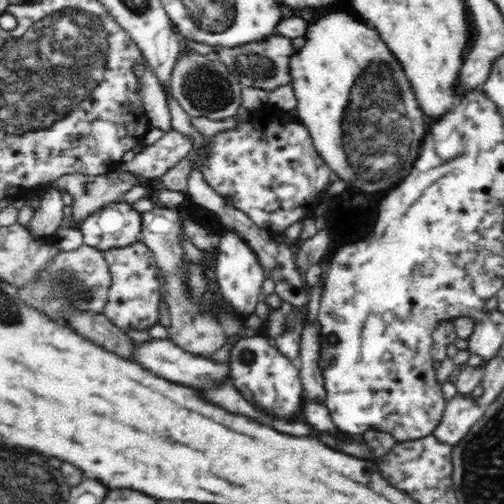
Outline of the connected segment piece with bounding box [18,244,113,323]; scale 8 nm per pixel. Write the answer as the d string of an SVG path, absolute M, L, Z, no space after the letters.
M83 244L76 250L59 253L51 263L48 278L32 285L18 287L18 297L24 303L46 313L50 319L64 323L66 320L63 312L70 307L80 311L102 313L112 282L103 251Z

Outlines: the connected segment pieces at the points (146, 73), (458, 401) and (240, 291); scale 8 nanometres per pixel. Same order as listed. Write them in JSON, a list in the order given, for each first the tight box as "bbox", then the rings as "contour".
[{"bbox":[132,61,171,133],"contour":[[[147,61],[136,63],[132,68],[139,80],[139,99],[145,108],[150,126],[154,126],[164,133],[171,128],[171,114],[168,108],[166,94],[154,71]]]},{"bbox":[433,393,485,446],"contour":[[[460,393],[447,402],[446,409],[433,434],[438,441],[450,443],[452,446],[466,436],[485,412],[484,408],[476,403],[474,395],[460,395]]]},{"bbox":[216,230,266,317],"contour":[[[234,230],[222,232],[220,242],[218,242],[216,277],[219,279],[220,293],[224,294],[228,303],[236,311],[240,311],[248,317],[254,312],[256,303],[263,298],[262,283],[266,278],[264,270],[256,253],[252,251],[252,246],[248,245],[244,238],[238,236]]]}]

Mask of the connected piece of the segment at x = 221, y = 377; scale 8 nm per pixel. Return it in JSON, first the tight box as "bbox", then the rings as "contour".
{"bbox":[131,337,229,388],"contour":[[[169,337],[164,339],[151,339],[142,343],[133,344],[133,353],[131,358],[144,366],[146,370],[154,372],[156,376],[168,378],[168,380],[176,380],[184,386],[194,386],[194,388],[206,388],[220,381],[228,381],[229,363],[226,361],[214,362],[209,357],[196,356],[195,354],[186,352],[184,349],[176,346]]]}

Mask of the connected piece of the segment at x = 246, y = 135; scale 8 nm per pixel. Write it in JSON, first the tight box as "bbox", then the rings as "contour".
{"bbox":[200,114,334,236],"contour":[[[236,114],[236,116],[238,117],[238,122],[234,129],[220,131],[220,133],[217,133],[214,137],[207,139],[209,152],[207,153],[206,159],[200,165],[200,172],[208,185],[214,188],[219,196],[222,196],[225,201],[229,197],[232,199],[231,207],[244,212],[248,215],[249,220],[254,222],[254,224],[257,224],[260,228],[269,231],[272,236],[280,236],[286,228],[288,228],[291,224],[294,224],[296,221],[312,217],[314,214],[312,213],[312,208],[318,205],[321,196],[326,193],[328,186],[334,178],[331,168],[328,167],[323,158],[318,155],[317,149],[313,146],[313,140],[311,139],[309,130],[298,121],[290,120],[290,122],[284,123],[270,122],[270,124],[266,124],[266,132],[264,132],[264,128],[256,128],[256,124],[254,124],[254,122],[248,122],[248,120],[246,120],[246,122],[242,122],[242,124],[239,124],[239,120],[241,118],[239,118],[239,114]]]}

